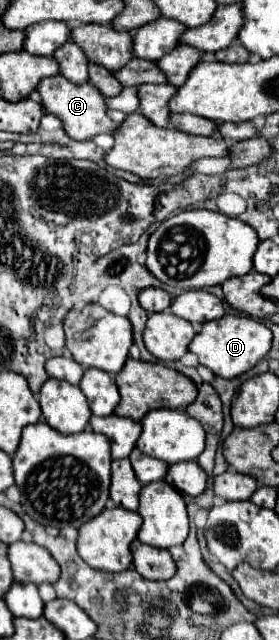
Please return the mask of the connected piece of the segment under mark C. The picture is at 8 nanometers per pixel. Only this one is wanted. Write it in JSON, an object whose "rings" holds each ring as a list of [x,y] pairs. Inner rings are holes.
{"rings":[[[52,75],[52,77],[46,77],[38,83],[36,93],[40,95],[42,109],[62,121],[62,127],[70,139],[86,141],[98,133],[110,133],[118,125],[112,119],[108,119],[104,97],[100,97],[100,93],[96,93],[96,89],[92,89],[92,85],[88,85],[88,83],[74,85],[74,83],[68,83],[66,77]]]}

